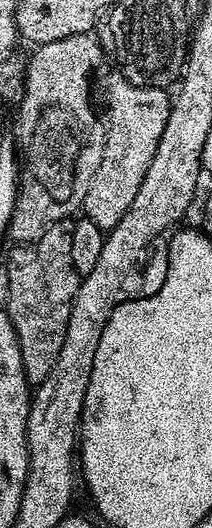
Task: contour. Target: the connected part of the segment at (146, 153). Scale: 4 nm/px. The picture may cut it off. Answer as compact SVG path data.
M113 70L109 76L109 120L105 130L105 145L99 170L95 170L95 178L91 178L91 186L87 186L83 205L84 219L95 222L102 230L113 228L127 214L131 202L135 202L135 194L139 194L139 186L147 174L147 166L151 166L151 158L155 158L155 150L163 138L163 126L169 117L171 96L165 88L144 88L135 86L126 80L120 71Z

